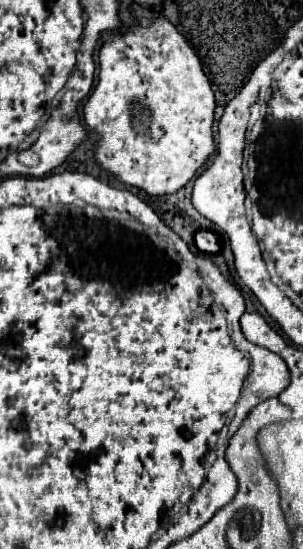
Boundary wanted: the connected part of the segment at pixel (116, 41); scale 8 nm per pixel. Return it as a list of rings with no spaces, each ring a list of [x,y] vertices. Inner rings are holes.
[[[157,16],[149,26],[121,28],[115,36],[103,42],[99,48],[99,82],[83,106],[83,120],[97,136],[91,152],[103,170],[119,178],[123,184],[137,186],[151,196],[165,196],[183,188],[216,151],[213,142],[215,106],[215,94],[203,72],[201,58],[183,34],[175,30],[171,20]]]

